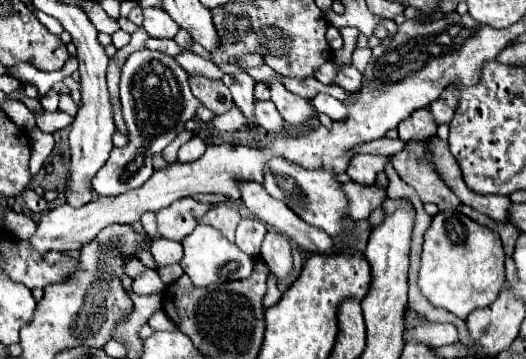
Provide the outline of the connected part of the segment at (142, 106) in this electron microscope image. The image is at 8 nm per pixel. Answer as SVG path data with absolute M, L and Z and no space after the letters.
M139 50L127 58L119 90L129 142L125 148L113 148L105 166L91 180L95 192L103 196L119 196L127 190L139 188L153 174L153 154L159 154L169 142L173 142L185 128L185 122L191 120L201 106L201 102L191 94L187 72L173 56L153 50Z

